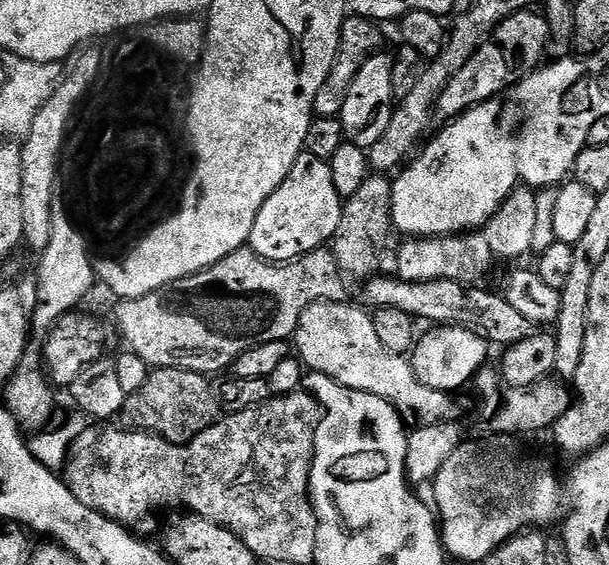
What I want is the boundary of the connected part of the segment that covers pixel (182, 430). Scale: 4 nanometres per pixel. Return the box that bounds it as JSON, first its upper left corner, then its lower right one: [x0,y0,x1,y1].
[121,369,220,445]

